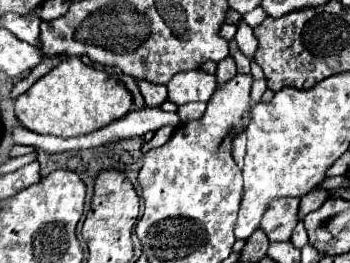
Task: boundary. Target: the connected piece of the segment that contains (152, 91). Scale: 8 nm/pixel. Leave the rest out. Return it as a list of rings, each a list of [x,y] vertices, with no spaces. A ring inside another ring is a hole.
[[[136,81],[140,95],[144,97],[144,103],[148,107],[160,107],[168,97],[166,97],[166,87],[164,85],[156,85],[150,81]]]

